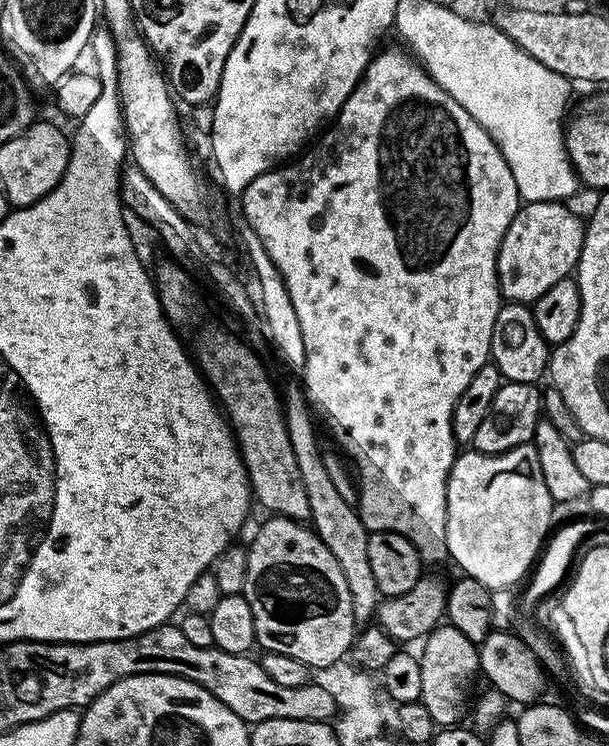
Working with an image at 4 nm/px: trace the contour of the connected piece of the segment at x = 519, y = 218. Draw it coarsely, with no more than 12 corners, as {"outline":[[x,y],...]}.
{"outline":[[554,200],[514,214],[496,259],[505,301],[573,275],[586,224]]}

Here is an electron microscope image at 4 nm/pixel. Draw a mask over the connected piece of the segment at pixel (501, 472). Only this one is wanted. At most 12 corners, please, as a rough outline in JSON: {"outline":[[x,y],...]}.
{"outline":[[535,443],[461,451],[451,563],[489,590],[529,575],[553,527]]}

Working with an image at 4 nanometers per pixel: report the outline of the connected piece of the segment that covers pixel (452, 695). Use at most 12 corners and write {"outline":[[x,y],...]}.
{"outline":[[439,625],[419,657],[421,700],[437,727],[468,712],[479,649]]}

